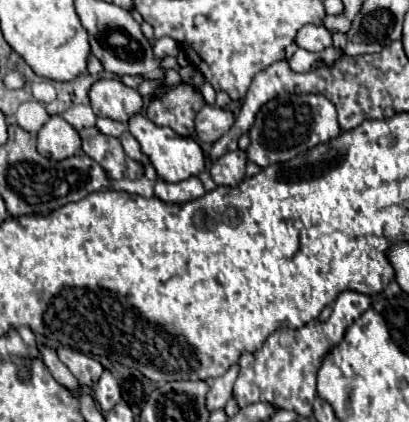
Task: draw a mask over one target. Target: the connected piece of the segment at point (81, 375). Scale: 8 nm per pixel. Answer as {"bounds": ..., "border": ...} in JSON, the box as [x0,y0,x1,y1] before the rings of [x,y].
{"bounds":[57,347,103,389],"border":[[[59,347],[57,355],[83,387],[91,389],[103,373],[103,367],[99,361],[95,361],[95,359],[83,355],[81,351],[75,351],[71,347]]]}

